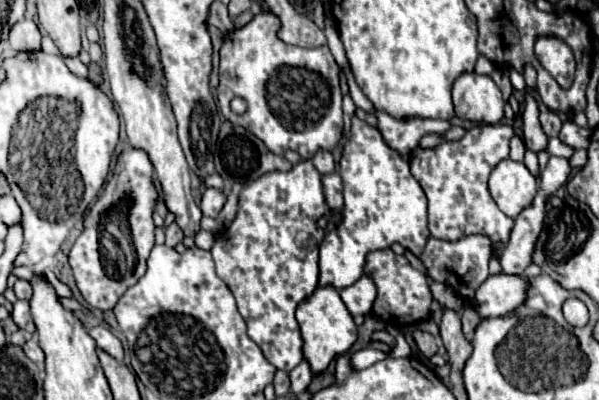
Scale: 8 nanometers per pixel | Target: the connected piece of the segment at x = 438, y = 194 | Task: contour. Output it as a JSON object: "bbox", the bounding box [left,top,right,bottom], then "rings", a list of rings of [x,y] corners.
{"bbox":[410,125,514,243],"rings":[[[478,125],[472,127],[462,139],[458,141],[444,141],[436,147],[424,149],[424,147],[416,147],[412,157],[410,157],[410,171],[414,175],[414,179],[420,183],[420,187],[426,193],[428,199],[428,227],[430,233],[438,239],[446,239],[446,241],[456,241],[458,237],[464,235],[472,235],[472,233],[480,233],[480,235],[488,235],[494,243],[496,241],[508,241],[510,233],[514,229],[514,219],[508,217],[506,213],[502,213],[498,209],[498,205],[494,203],[490,191],[488,191],[488,177],[492,173],[492,169],[508,157],[508,141],[514,135],[510,125]]]}

